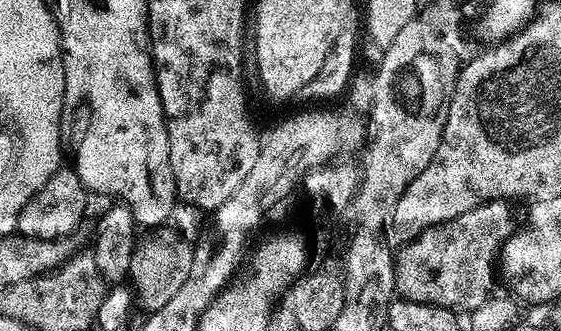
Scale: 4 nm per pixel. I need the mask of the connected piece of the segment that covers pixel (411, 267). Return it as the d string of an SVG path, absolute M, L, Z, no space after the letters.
M492 199L451 221L440 223L432 230L420 232L414 238L417 240L407 244L401 255L399 251L396 256L396 294L403 299L457 308L465 313L484 307L491 298L493 258L496 255L498 258L503 244L514 234L513 215L509 207L504 199Z

